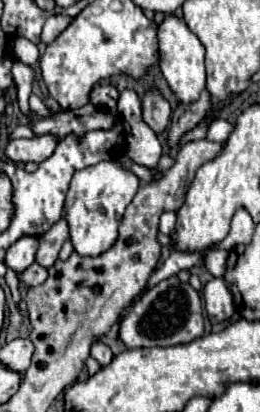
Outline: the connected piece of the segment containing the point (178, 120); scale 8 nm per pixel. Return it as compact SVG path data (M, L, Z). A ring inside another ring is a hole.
M203 91L203 95L191 103L191 105L179 105L173 115L171 115L171 127L169 127L169 147L177 147L179 137L193 129L211 109L211 99L209 93Z

